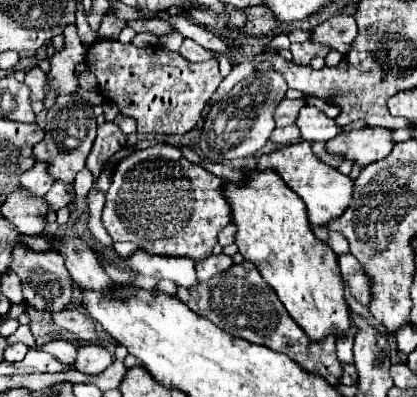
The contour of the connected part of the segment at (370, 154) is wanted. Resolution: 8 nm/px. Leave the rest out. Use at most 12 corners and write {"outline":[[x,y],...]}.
{"outline":[[391,130],[341,132],[329,154],[365,168],[387,158]]}

